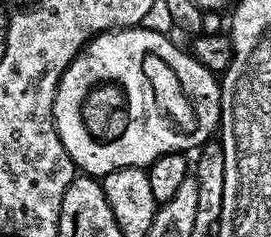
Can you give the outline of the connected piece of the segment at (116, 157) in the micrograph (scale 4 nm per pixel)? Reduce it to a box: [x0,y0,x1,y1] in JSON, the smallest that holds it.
[52,27,221,178]

